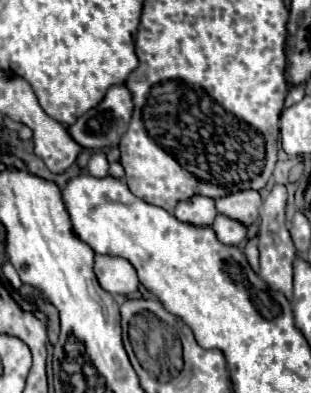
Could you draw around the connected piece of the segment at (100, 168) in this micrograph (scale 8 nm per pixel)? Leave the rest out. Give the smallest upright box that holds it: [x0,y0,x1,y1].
[93,153,109,177]

